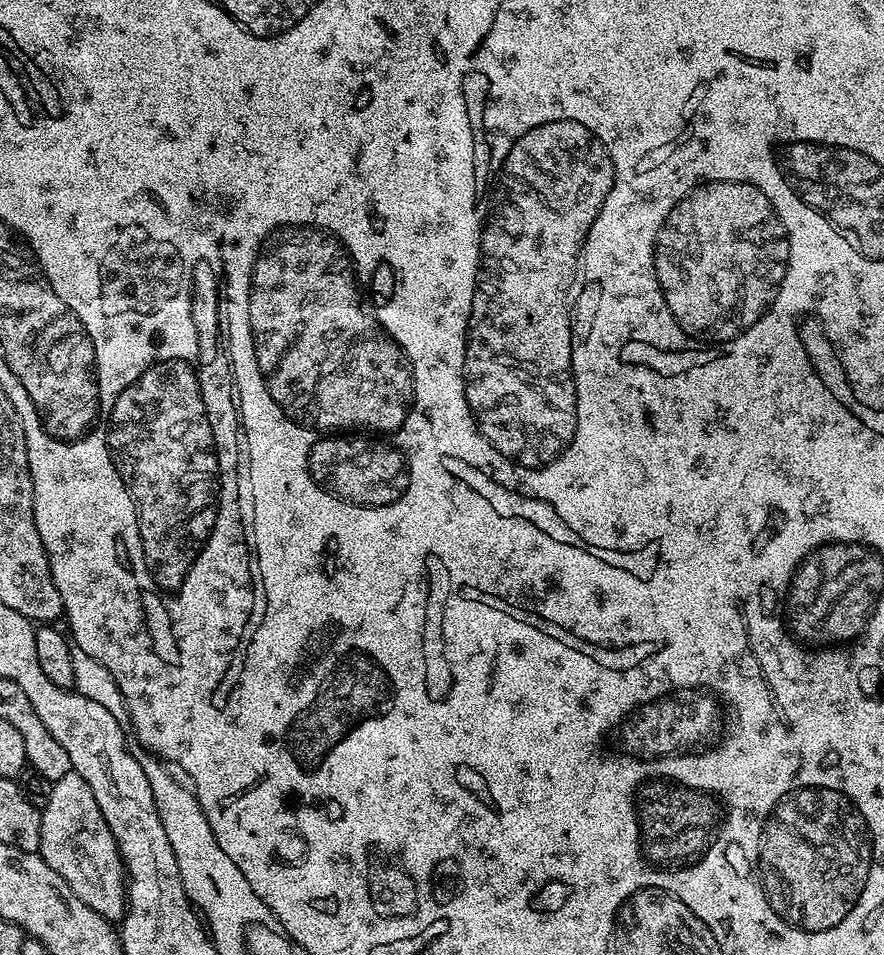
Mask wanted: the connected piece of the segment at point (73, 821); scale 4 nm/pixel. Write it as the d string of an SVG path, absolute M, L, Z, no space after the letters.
M71 771L53 783L42 811L42 842L39 856L78 894L90 910L116 922L124 915L126 907L126 873L114 834L90 794L90 786L76 772Z

